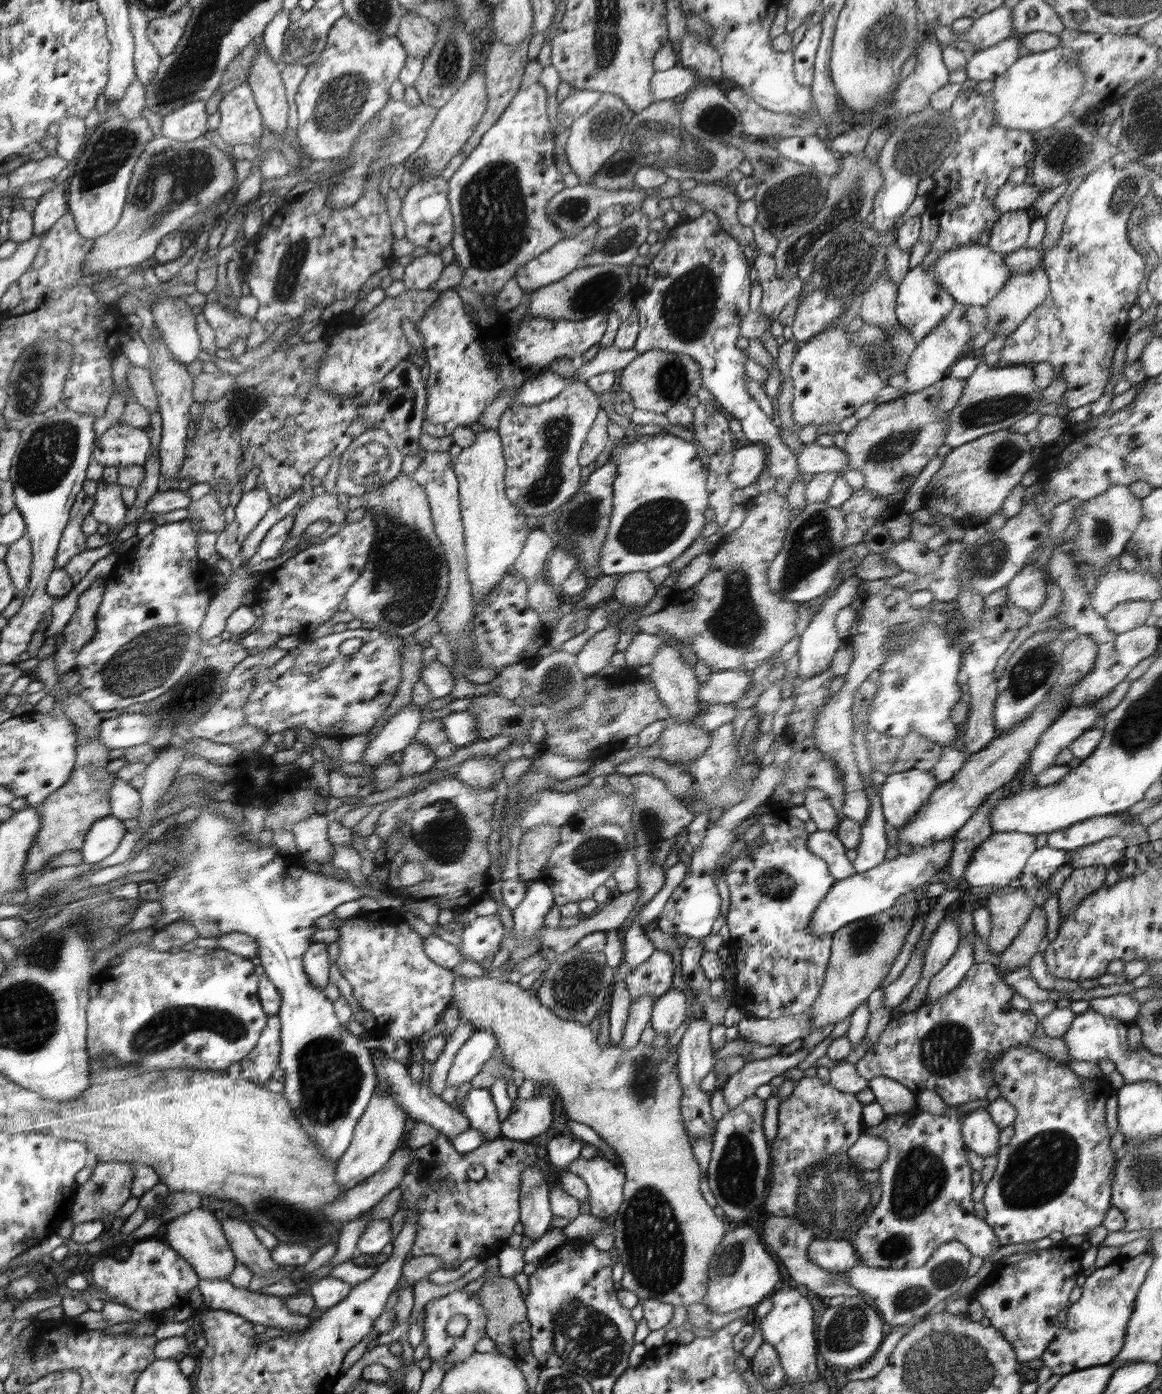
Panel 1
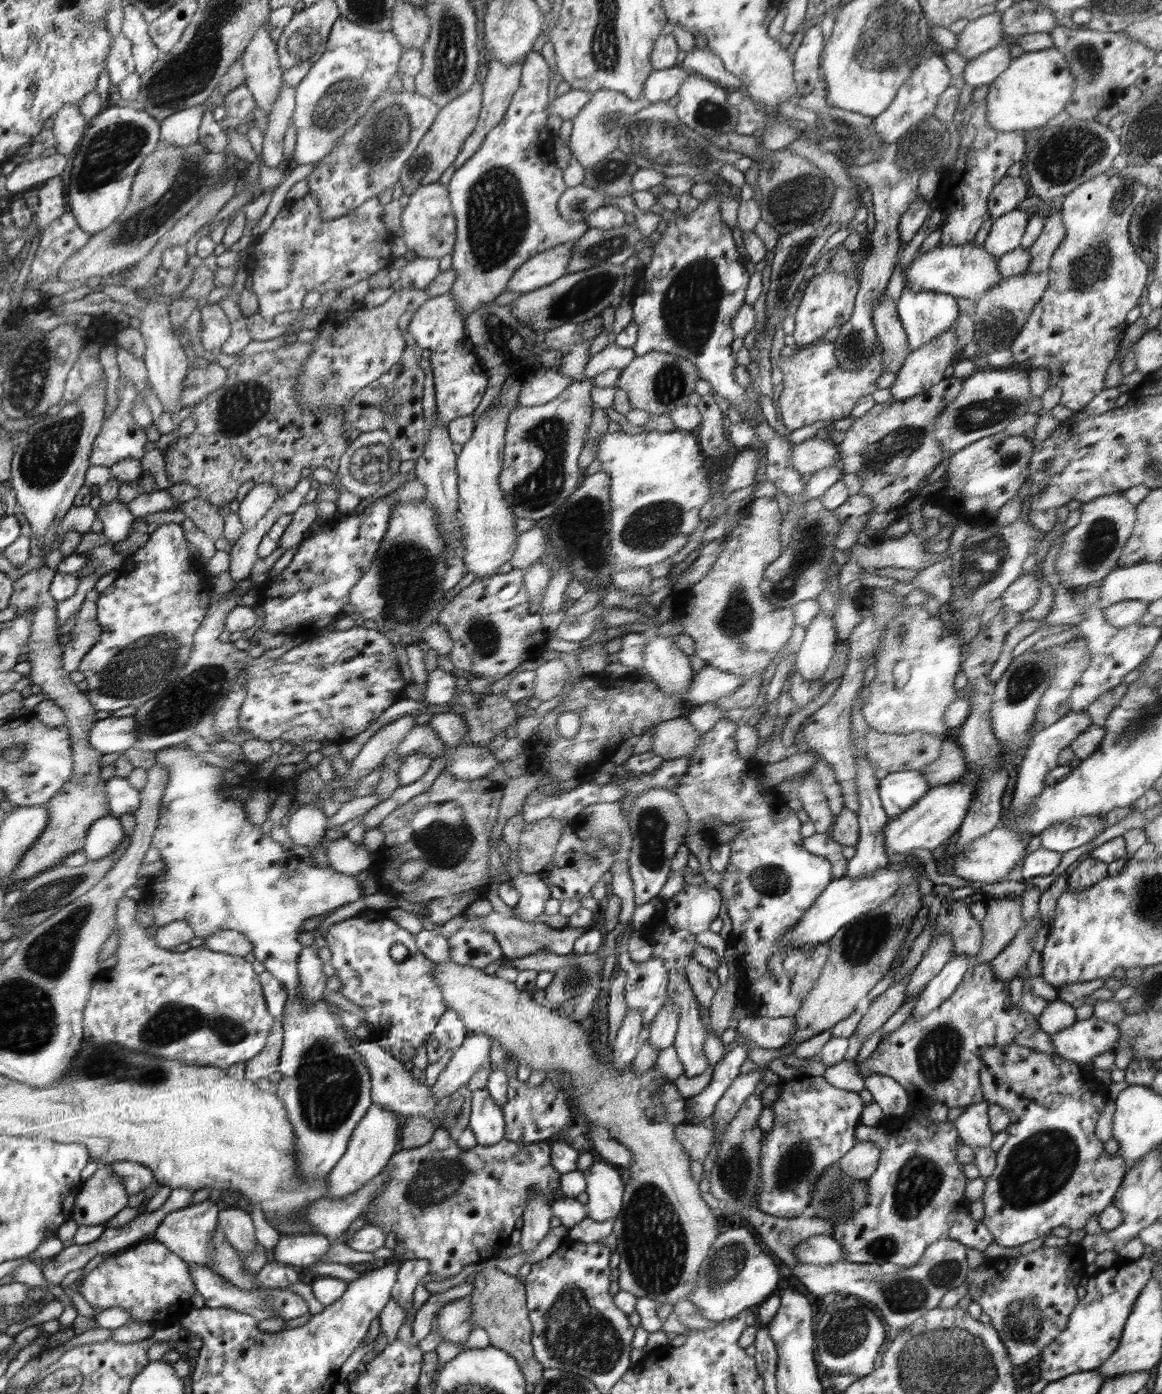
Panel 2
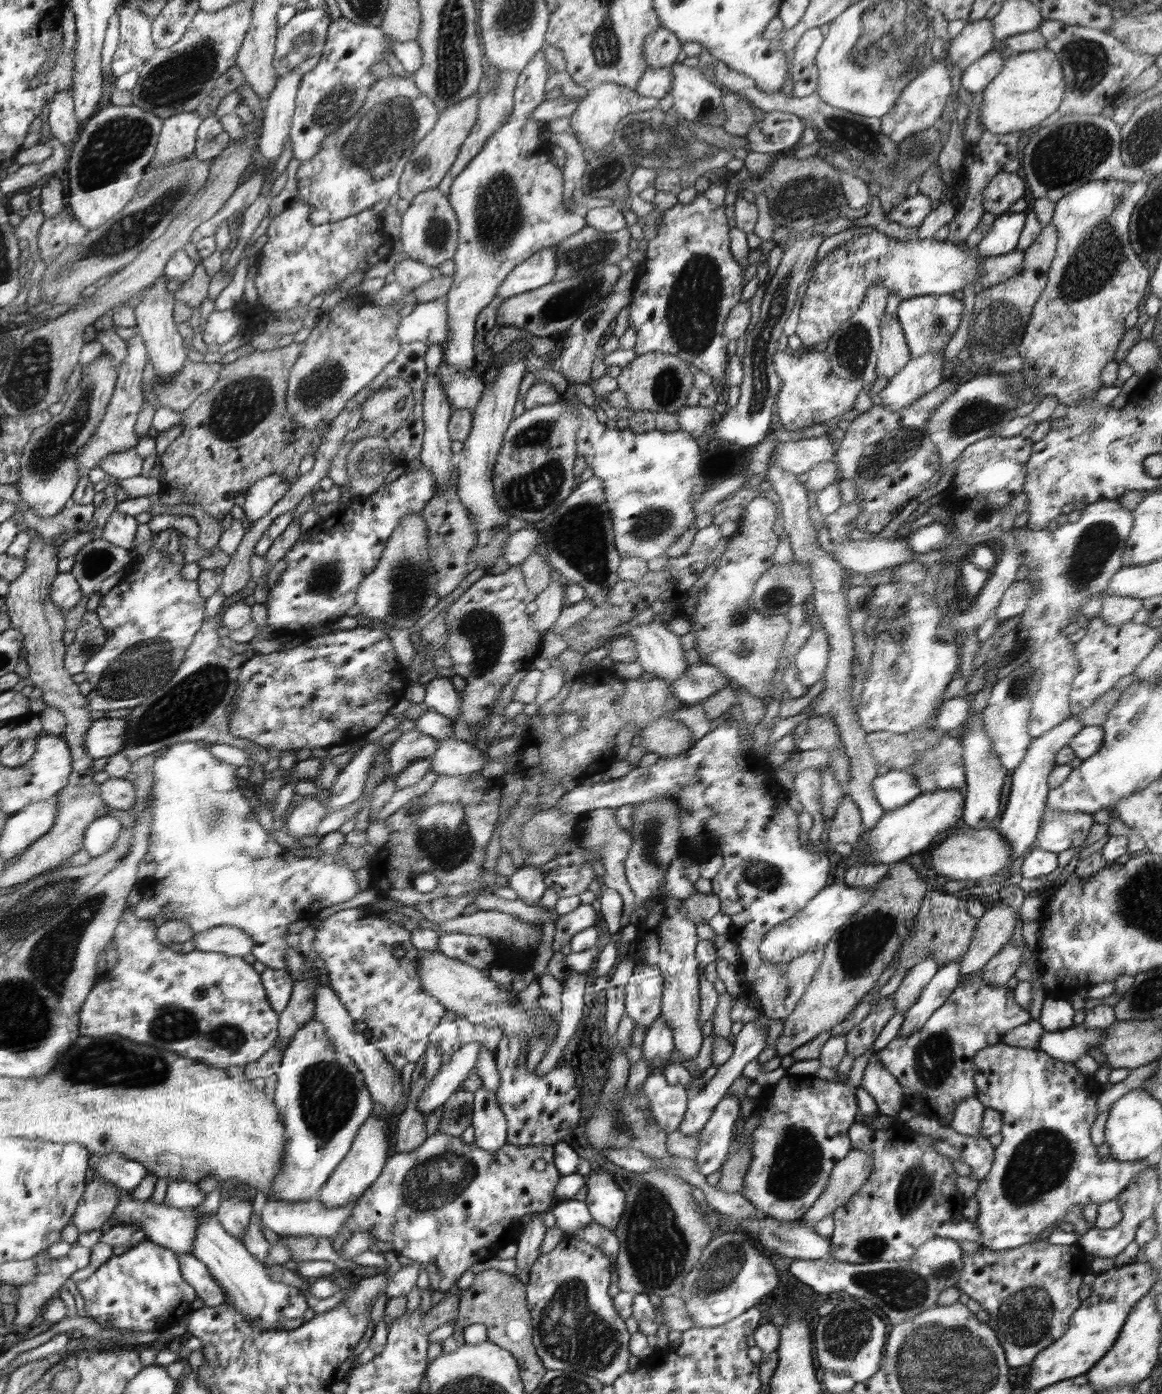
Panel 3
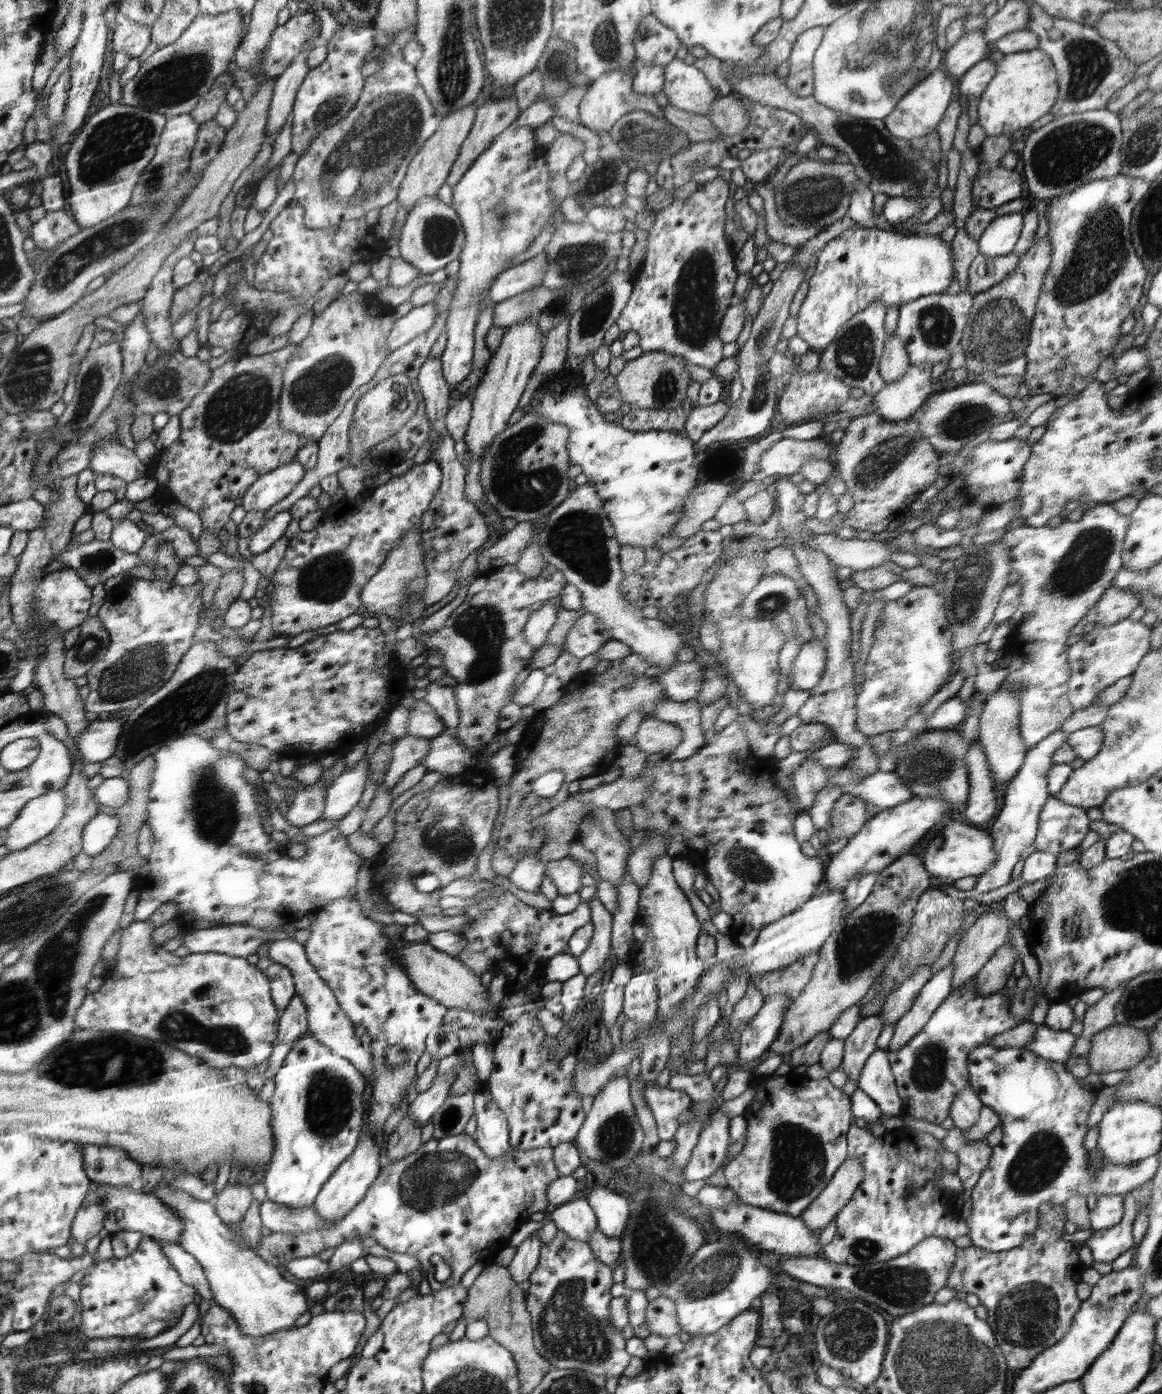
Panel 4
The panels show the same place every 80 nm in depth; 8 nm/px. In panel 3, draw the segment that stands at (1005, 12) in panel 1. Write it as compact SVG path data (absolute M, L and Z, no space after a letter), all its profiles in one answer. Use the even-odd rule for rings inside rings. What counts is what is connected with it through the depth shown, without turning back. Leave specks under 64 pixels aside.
M982 19L968 23L950 42L948 56L951 63L960 70L966 70L980 57L993 51L998 46L994 38L993 22Z

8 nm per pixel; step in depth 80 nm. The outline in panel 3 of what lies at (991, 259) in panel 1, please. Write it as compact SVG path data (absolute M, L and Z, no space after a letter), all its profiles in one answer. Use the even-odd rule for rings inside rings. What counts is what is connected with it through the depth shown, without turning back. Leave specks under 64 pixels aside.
M874 228L869 234L853 237L839 246L830 251L815 266L805 296L797 303L800 311L795 335L800 337L803 347L806 349L813 348L824 340L829 341L840 325L848 321L858 310L865 297L865 290L876 283L882 283L889 292L894 290L902 299L926 295L953 295L958 290L963 291L967 284L973 284L975 288L982 288L982 284L978 284L979 264L983 263L984 258L980 256L976 248L969 249L965 244L957 245L947 240L940 242L934 238L902 242Z

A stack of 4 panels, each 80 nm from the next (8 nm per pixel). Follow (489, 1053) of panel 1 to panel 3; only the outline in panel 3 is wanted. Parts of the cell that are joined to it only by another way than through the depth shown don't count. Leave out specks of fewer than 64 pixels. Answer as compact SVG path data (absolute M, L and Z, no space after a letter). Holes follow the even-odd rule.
M472 1042L464 1044L458 1052L452 1055L448 1064L443 1064L438 1074L430 1080L420 1098L418 1098L418 1110L428 1116L437 1108L443 1106L446 1100L454 1092L460 1089L460 1085L466 1081L470 1073L476 1070L476 1061L480 1055L483 1044Z

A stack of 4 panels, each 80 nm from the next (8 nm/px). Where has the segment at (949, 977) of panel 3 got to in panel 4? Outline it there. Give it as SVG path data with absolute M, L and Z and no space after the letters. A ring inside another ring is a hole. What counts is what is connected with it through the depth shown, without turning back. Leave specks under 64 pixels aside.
M948 965L931 976L916 997L910 1011L894 1024L894 1033L887 1050L896 1052L908 1045L913 1036L922 1031L936 1009L953 992L953 968Z

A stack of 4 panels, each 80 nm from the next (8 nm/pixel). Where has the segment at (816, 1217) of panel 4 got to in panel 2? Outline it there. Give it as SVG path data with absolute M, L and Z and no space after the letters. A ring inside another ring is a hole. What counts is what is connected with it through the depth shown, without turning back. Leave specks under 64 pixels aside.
M860 1141L842 1156L838 1162L841 1178L848 1177L850 1184L854 1181L869 1179L877 1170L880 1148L870 1141Z

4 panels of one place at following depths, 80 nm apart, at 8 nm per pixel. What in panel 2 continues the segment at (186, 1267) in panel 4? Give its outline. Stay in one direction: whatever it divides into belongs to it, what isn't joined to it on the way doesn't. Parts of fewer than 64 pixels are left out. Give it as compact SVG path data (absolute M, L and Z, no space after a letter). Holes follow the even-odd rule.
M192 1264L191 1275L195 1279L196 1288L199 1288L200 1294L206 1299L205 1307L248 1313L258 1323L266 1318L277 1318L266 1304L264 1291L238 1288L205 1264Z

